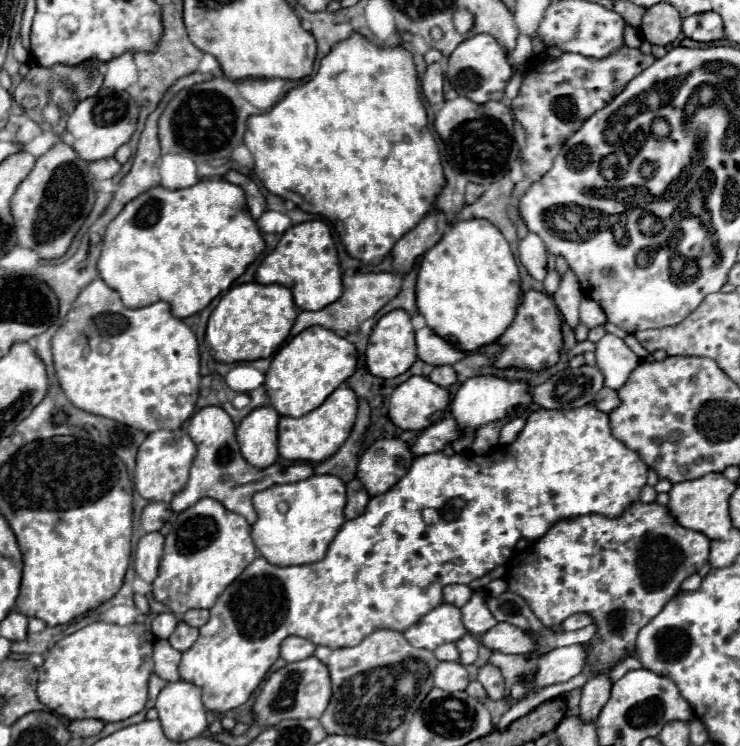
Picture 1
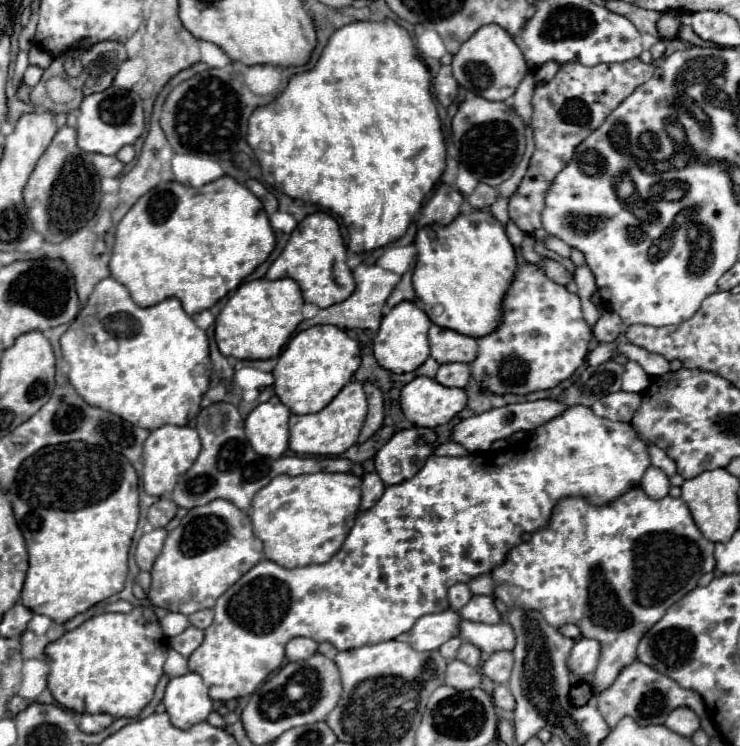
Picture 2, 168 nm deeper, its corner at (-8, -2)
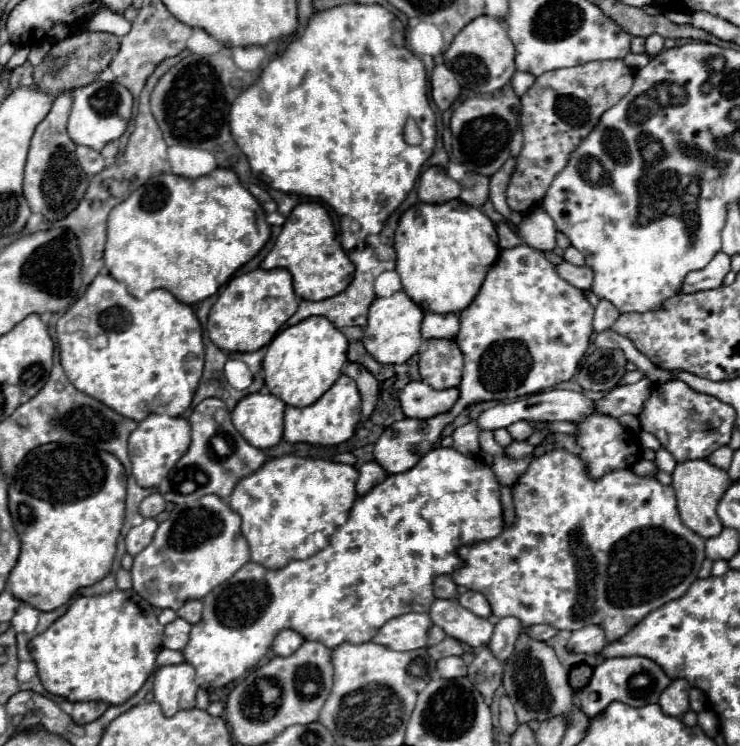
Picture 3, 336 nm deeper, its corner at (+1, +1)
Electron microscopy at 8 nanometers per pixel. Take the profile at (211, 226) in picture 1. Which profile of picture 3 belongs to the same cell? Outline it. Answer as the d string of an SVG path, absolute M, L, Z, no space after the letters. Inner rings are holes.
M219 167L219 169L215 169L213 173L203 175L201 179L193 179L193 181L191 181L191 179L185 179L185 177L179 177L179 175L173 175L173 173L163 173L163 175L157 175L157 177L149 179L145 185L141 185L139 189L135 189L123 203L119 203L117 207L111 209L109 221L107 221L107 245L105 245L105 257L103 257L103 261L105 261L105 267L107 267L109 275L111 275L113 279L117 279L119 283L123 283L123 285L127 287L127 291L129 291L133 297L137 297L137 299L143 299L149 291L163 287L163 289L171 291L181 303L185 303L185 305L195 305L195 303L199 303L199 301L203 301L203 299L215 295L215 293L219 291L219 287L225 285L225 283L235 275L235 271L237 271L239 267L243 267L247 261L251 261L251 259L261 251L261 247L267 243L269 235L271 235L271 227L269 227L269 223L265 221L265 211L263 211L263 207L261 207L261 205L257 203L257 199L239 183L237 175L235 175L231 169Z

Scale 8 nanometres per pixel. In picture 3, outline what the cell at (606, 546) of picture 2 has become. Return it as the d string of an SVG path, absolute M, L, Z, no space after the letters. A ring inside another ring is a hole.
M563 449L549 451L543 457L537 457L537 459L531 461L527 471L513 485L513 503L515 503L515 515L517 515L515 525L505 527L503 533L497 535L491 541L483 541L483 543L471 545L471 547L461 547L459 555L465 561L465 567L457 569L453 573L453 579L455 579L457 585L465 585L467 589L475 589L475 591L483 593L487 597L491 609L493 609L493 615L497 615L497 617L509 617L509 615L517 617L525 627L537 625L537 623L547 623L547 625L553 625L557 629L575 631L575 629L581 629L581 627L593 623L593 625L599 625L605 631L607 643L613 643L613 641L621 639L623 635L627 635L651 611L659 609L667 601L681 597L689 589L689 585L697 579L701 563L705 559L705 539L701 539L697 533L693 533L691 529L687 529L681 523L679 511L677 511L677 501L675 501L675 491L673 491L671 485L665 487L653 477L637 477L631 469L619 469L619 471L607 473L605 477L593 481L587 475L587 469L579 461L579 457L571 455Z

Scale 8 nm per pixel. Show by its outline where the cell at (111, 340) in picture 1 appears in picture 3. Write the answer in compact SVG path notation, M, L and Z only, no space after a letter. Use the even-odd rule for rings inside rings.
M99 273L87 287L85 295L57 321L57 345L63 371L75 389L137 423L151 413L169 417L183 415L191 407L193 393L203 373L205 351L201 325L193 309L179 303L165 289L155 289L145 299L135 299L127 293L123 283L115 281L107 273Z

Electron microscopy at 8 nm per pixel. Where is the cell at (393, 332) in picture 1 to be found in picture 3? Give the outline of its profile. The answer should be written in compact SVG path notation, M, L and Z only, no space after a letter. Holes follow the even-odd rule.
M397 291L391 297L377 297L369 309L363 345L379 363L405 363L421 351L421 321L423 311L403 291Z

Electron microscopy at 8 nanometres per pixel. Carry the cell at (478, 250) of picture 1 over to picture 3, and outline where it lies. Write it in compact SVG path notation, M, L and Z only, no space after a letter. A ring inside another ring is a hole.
M453 199L443 205L419 203L403 213L395 231L397 267L403 291L423 313L461 313L477 297L487 271L499 257L493 221L475 207Z

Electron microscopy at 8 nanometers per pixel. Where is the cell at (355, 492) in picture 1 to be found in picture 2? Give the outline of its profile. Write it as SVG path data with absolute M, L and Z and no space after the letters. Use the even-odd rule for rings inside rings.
M376 472L364 474L364 484L362 484L362 504L360 510L368 510L370 506L374 506L374 502L382 496L384 492L384 482Z

